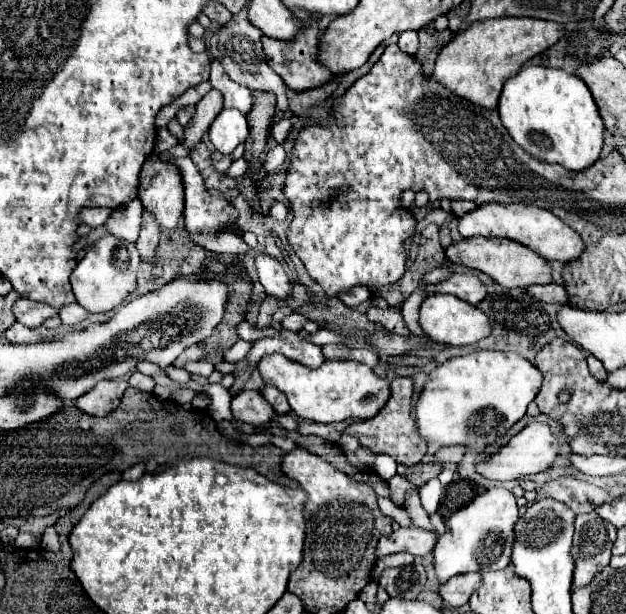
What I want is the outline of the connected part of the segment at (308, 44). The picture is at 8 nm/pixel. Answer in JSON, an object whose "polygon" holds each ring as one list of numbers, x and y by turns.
{"polygon":[[314,17,310,23,304,23,304,33,300,33,296,37,296,41,292,43,284,43,278,39,270,39,264,37,262,45,268,53,268,63,270,67,284,79,284,83,288,85,288,89,292,91,308,91,308,89,316,89,322,87,324,83,328,83,334,75,330,73,330,69,326,65,322,65,318,61,318,39,316,39,316,31,318,31,318,17]]}

